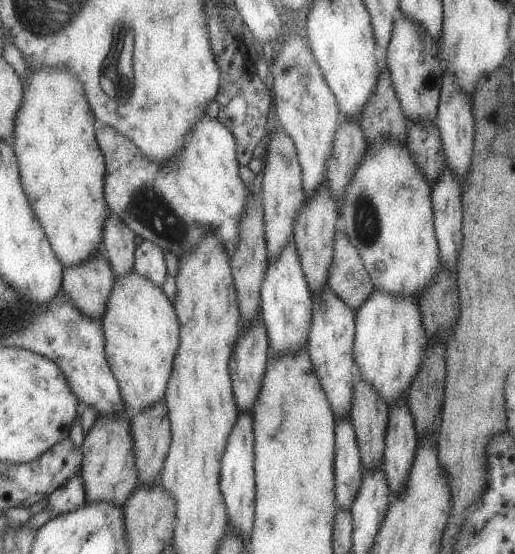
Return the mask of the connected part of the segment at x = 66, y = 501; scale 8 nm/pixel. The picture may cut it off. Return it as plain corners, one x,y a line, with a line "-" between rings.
81,474
68,478
64,484
56,487
50,494
47,494
46,507
50,510
52,517
56,514
68,514
76,508
80,508
86,502
84,484

